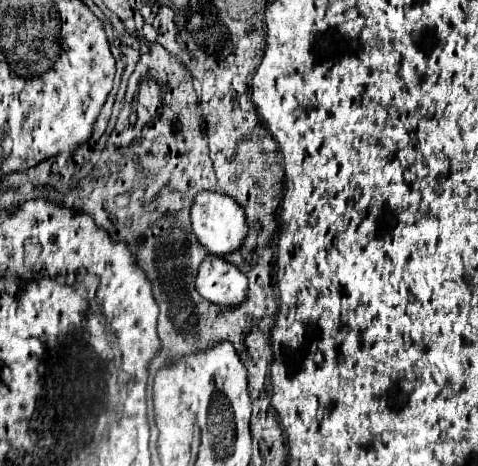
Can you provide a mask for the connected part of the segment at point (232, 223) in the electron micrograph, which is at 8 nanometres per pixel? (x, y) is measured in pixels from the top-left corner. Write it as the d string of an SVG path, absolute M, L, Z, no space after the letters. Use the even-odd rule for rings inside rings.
M201 190L197 192L193 204L191 204L191 228L203 248L207 248L209 254L223 256L231 250L237 250L243 244L243 234L247 234L247 224L245 224L245 214L241 206L231 198L221 192L209 192Z

